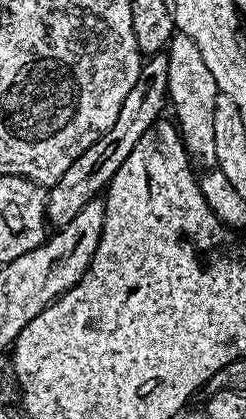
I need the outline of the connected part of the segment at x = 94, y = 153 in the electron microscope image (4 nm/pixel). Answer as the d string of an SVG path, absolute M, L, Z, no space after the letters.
M167 54L148 56L142 62L141 72L131 93L127 93L127 98L119 109L119 117L115 117L115 125L111 125L111 129L107 129L107 133L103 133L103 137L99 137L99 141L95 141L91 149L83 152L73 162L71 169L67 169L67 173L63 173L63 177L59 177L59 181L48 188L45 197L45 218L52 226L54 223L54 228L60 229L75 221L83 205L87 205L87 201L98 198L104 192L115 173L119 173L119 165L123 165L131 149L135 149L139 137L143 137L143 133L147 133L147 129L151 129L151 125L162 118L164 111L161 110L167 107L168 93Z

